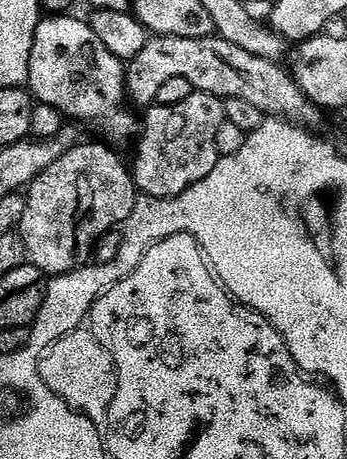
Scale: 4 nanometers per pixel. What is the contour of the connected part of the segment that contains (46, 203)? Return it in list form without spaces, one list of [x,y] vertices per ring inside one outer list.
[[[88,142],[59,156],[59,160],[55,160],[38,178],[29,183],[24,195],[25,207],[19,223],[23,254],[30,265],[41,270],[42,275],[56,276],[69,273],[82,261],[81,238],[87,237],[88,234],[97,238],[116,226],[117,229],[124,227],[137,203],[139,191],[133,185],[130,167],[126,163],[125,166],[121,163],[121,158],[115,151],[108,150],[97,142]]]

